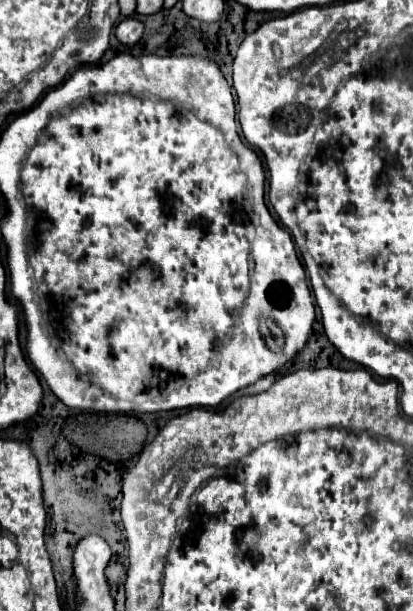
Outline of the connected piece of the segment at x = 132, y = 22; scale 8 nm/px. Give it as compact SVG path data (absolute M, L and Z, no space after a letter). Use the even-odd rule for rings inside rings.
M126 17L116 27L116 37L122 45L134 45L140 41L142 31L144 31L144 25L136 17Z

